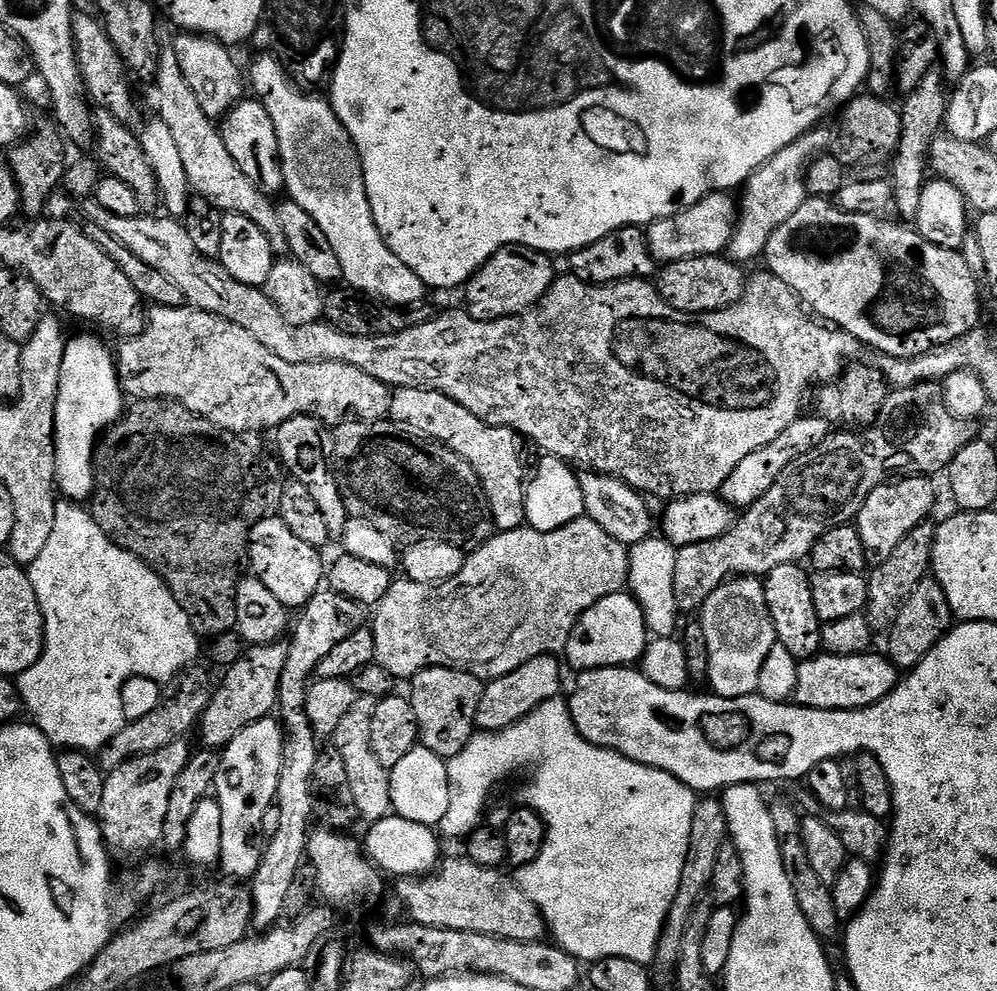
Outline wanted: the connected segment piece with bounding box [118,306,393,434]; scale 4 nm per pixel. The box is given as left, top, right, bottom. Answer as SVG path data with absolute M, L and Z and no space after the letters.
M185 306L182 308L157 308L153 307L147 313L144 332L140 336L134 336L123 341L124 344L118 348L118 371L120 373L120 386L124 390L125 397L133 401L138 400L173 400L186 410L190 410L196 416L206 418L214 426L218 426L227 432L245 434L244 432L264 432L275 430L280 427L282 422L286 422L295 416L317 416L329 426L335 426L344 423L346 420L387 420L390 417L390 402L392 401L393 389L389 388L386 382L378 382L374 374L365 374L364 371L358 370L358 366L350 366L346 362L306 362L305 364L295 364L286 362L283 358L278 358L278 354L270 354L254 334L242 330L229 320L223 320L220 316L215 316L209 312L202 312L199 308Z

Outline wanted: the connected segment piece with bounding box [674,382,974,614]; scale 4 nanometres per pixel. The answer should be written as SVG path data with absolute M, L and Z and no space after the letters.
M939 383L889 391L875 422L863 430L833 431L826 442L822 442L822 446L782 470L778 482L774 482L774 486L770 486L770 490L766 490L766 494L762 494L758 502L743 509L726 534L710 538L706 542L686 544L679 549L674 571L674 595L679 611L684 614L699 613L710 594L735 577L763 578L778 566L807 561L818 538L822 538L826 530L852 524L858 510L862 510L862 502L866 502L866 498L870 498L870 494L878 486L905 476L943 473L948 463L958 454L958 450L962 450L962 446L974 439L972 428L969 421L959 420L954 414L950 414L944 404L944 389Z

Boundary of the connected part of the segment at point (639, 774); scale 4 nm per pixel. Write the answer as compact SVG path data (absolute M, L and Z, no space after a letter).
M564 698L542 702L542 706L538 706L530 714L526 714L526 718L514 722L514 726L504 728L500 732L477 731L473 735L472 741L466 746L466 750L462 750L462 754L450 758L446 763L448 765L448 781L450 782L450 810L446 810L446 818L442 818L442 822L438 825L438 832L441 837L461 836L464 838L475 832L481 823L480 811L488 804L488 795L507 776L512 776L515 772L522 771L523 768L532 768L532 777L529 778L528 785L524 788L523 803L536 811L544 820L546 842L542 846L542 854L538 854L538 858L534 858L534 862L530 862L515 873L516 883L540 908L540 913L544 915L549 933L553 937L556 935L554 937L555 943L567 950L571 956L575 956L577 960L595 962L602 958L626 957L630 959L630 962L638 962L645 966L651 965L655 961L656 947L660 941L660 931L664 928L664 919L668 917L668 911L672 909L672 903L678 894L678 886L682 878L682 866L686 862L686 854L690 846L690 826L694 822L697 793L660 768L639 764L622 754L618 754L612 748L599 748L586 742L586 738L582 738L582 734L578 734L578 730L574 726L574 718L568 709L568 700Z

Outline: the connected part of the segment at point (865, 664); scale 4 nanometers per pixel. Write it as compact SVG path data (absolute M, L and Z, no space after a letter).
M875 651L853 656L821 654L803 661L798 670L795 703L801 708L814 710L858 710L877 704L895 690L898 683L898 669L887 655L876 655Z

